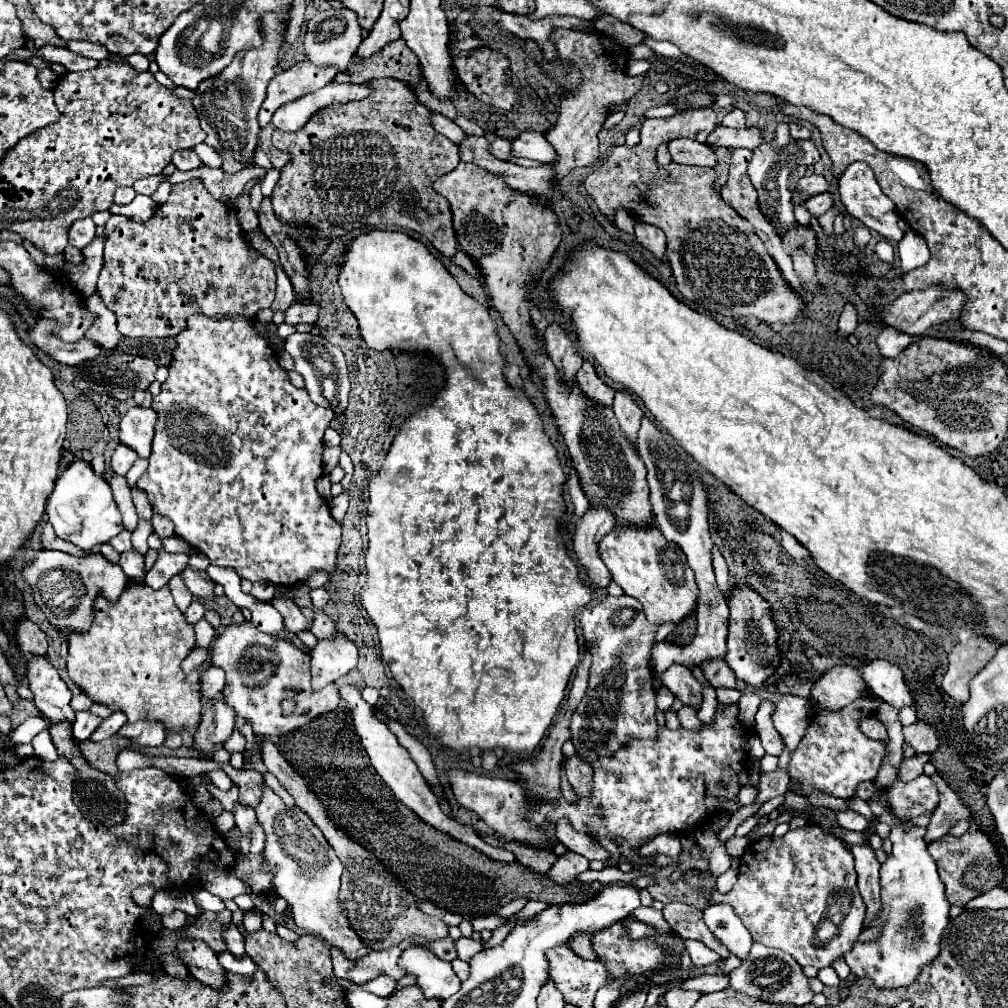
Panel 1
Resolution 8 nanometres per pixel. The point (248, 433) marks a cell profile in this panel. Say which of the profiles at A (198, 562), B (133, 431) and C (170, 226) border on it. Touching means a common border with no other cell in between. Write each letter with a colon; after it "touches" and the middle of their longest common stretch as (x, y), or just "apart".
A: touches (203, 554)
B: touches (152, 430)
C: touches (213, 317)

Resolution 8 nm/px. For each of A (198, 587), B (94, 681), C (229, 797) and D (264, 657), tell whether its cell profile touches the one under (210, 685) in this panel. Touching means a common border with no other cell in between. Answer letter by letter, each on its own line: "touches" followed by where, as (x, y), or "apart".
A: apart
B: touches (200, 684)
C: apart
D: touches (223, 671)

